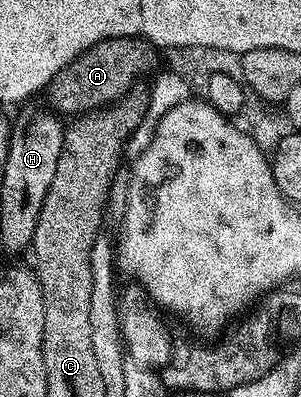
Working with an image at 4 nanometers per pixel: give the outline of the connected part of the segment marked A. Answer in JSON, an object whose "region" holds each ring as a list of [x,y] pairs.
{"region":[[[121,36],[101,40],[84,54],[75,58],[68,67],[60,70],[48,85],[48,93],[59,113],[89,114],[121,101],[126,92],[141,76],[157,73],[159,49],[140,36]]]}

